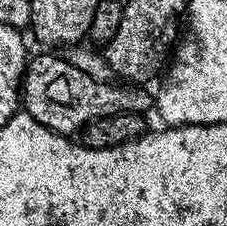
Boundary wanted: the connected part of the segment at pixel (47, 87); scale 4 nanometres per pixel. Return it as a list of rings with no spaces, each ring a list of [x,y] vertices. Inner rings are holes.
[[[43,51],[47,53],[39,53],[30,58],[27,62],[27,71],[23,74],[23,83],[21,86],[21,105],[26,113],[33,119],[37,119],[37,123],[41,123],[45,127],[49,127],[55,133],[64,135],[78,134],[84,127],[87,126],[88,121],[96,121],[102,117],[109,115],[117,115],[118,113],[138,113],[140,115],[146,114],[146,109],[150,110],[153,105],[153,97],[149,92],[146,93],[146,88],[132,87],[127,83],[112,83],[98,82],[90,75],[85,75],[84,72],[66,61],[63,55],[54,57],[54,52]]]

